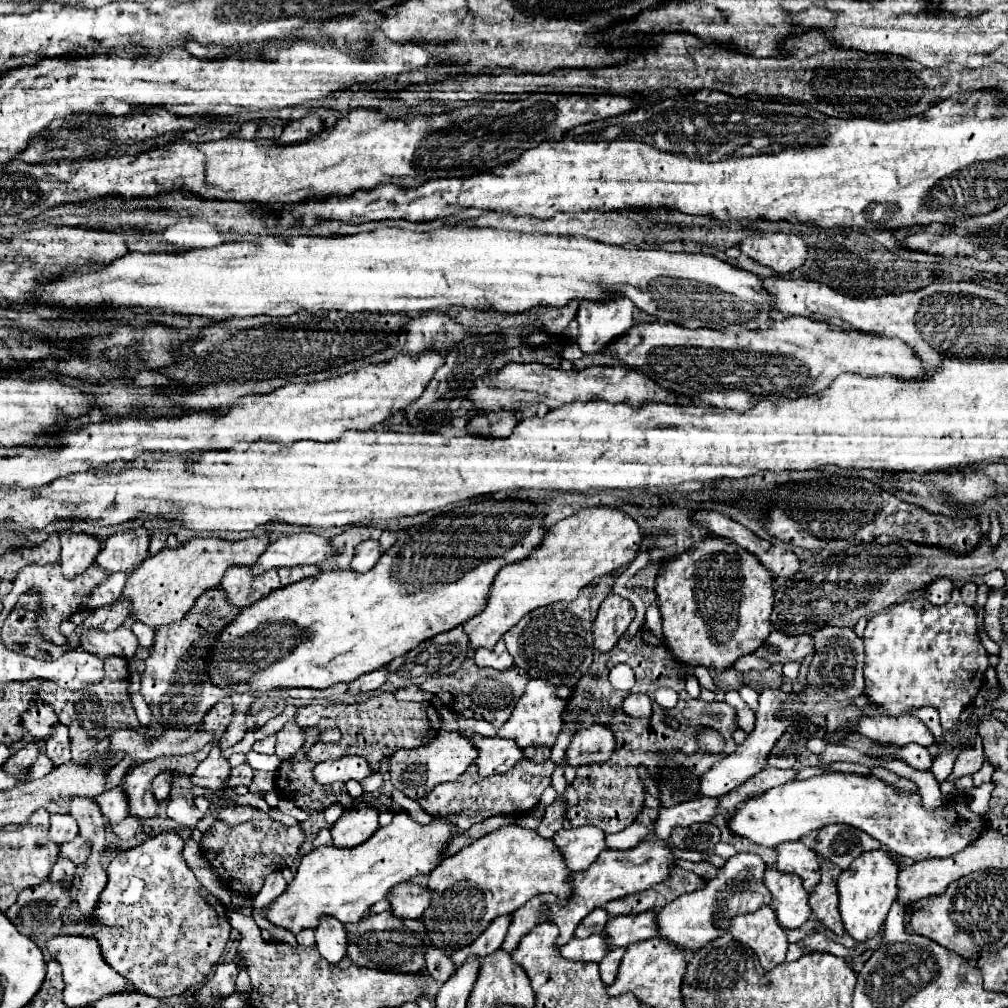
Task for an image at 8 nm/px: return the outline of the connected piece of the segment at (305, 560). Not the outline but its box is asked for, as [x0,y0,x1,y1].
[252,533,338,573]

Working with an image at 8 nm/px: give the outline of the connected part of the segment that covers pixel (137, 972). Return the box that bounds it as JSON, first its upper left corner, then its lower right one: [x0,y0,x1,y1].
[62,833,230,995]

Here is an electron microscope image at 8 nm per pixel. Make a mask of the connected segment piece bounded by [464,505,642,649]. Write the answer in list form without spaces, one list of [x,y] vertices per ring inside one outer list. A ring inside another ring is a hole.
[[[588,507],[582,509],[580,513],[574,513],[562,521],[558,521],[554,527],[548,529],[542,545],[522,563],[514,563],[514,565],[506,565],[500,569],[500,573],[494,579],[494,587],[490,589],[490,603],[484,607],[484,611],[476,617],[472,617],[464,629],[470,635],[470,643],[472,649],[478,647],[494,647],[494,643],[514,625],[518,623],[518,619],[522,619],[526,613],[530,613],[536,607],[542,605],[550,605],[556,601],[574,601],[580,587],[592,583],[594,579],[606,575],[606,573],[614,573],[618,567],[630,563],[636,559],[638,549],[642,543],[642,529],[638,527],[638,523],[628,517],[626,513],[622,513],[620,509],[614,507]]]

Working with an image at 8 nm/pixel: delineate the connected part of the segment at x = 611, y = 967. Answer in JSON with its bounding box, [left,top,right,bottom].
[600,947,624,985]

